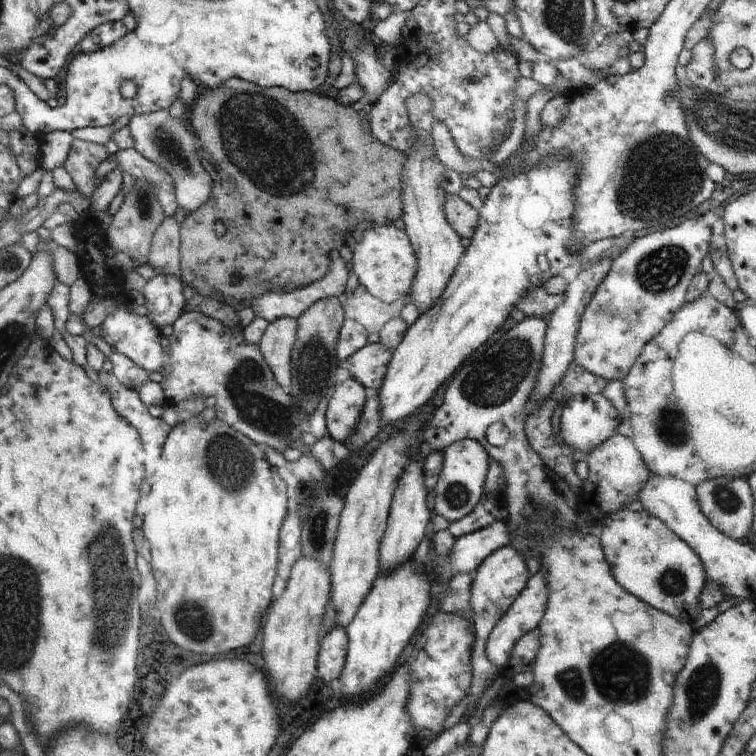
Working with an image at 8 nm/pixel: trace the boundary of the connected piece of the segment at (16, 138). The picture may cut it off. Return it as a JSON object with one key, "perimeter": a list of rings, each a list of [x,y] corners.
{"perimeter":[[[23,125],[18,130],[8,132],[11,154],[22,172],[23,178],[42,167],[42,134],[28,132]]]}

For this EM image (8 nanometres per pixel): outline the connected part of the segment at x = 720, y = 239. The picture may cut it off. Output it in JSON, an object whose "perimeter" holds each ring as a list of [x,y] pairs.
{"perimeter":[[[718,217],[718,220],[712,222],[710,228],[712,228],[712,240],[710,240],[709,252],[714,271],[722,277],[730,290],[738,290],[739,284],[727,254],[723,219]]]}

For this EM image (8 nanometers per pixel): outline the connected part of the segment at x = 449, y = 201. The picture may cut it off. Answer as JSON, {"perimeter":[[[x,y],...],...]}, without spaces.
{"perimeter":[[[446,195],[444,214],[460,238],[472,238],[477,227],[479,211],[464,202],[458,195]]]}

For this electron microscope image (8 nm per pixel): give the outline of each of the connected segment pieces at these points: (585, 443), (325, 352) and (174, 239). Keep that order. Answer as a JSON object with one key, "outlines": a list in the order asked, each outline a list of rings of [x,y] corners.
{"outlines":[[[[576,394],[570,397],[566,406],[562,409],[559,418],[559,433],[562,434],[562,442],[568,444],[572,450],[578,450],[590,454],[596,446],[612,438],[617,432],[616,428],[623,420],[618,416],[612,403],[607,404],[602,394]]],[[[338,297],[318,300],[302,316],[296,318],[296,340],[290,361],[292,380],[284,390],[292,396],[292,400],[298,404],[298,411],[304,416],[312,416],[320,400],[333,393],[336,369],[340,365],[336,358],[336,345],[344,319],[344,310]]],[[[168,216],[154,233],[147,263],[154,268],[157,275],[180,274],[180,225],[174,216]]]]}

